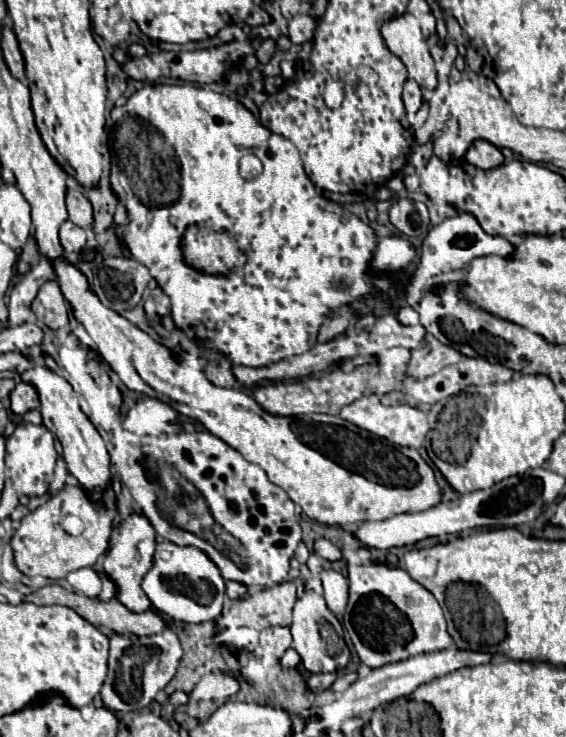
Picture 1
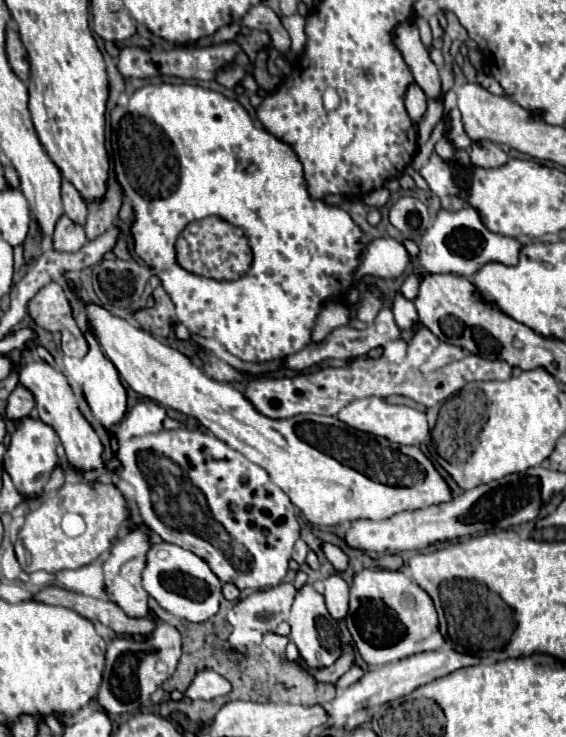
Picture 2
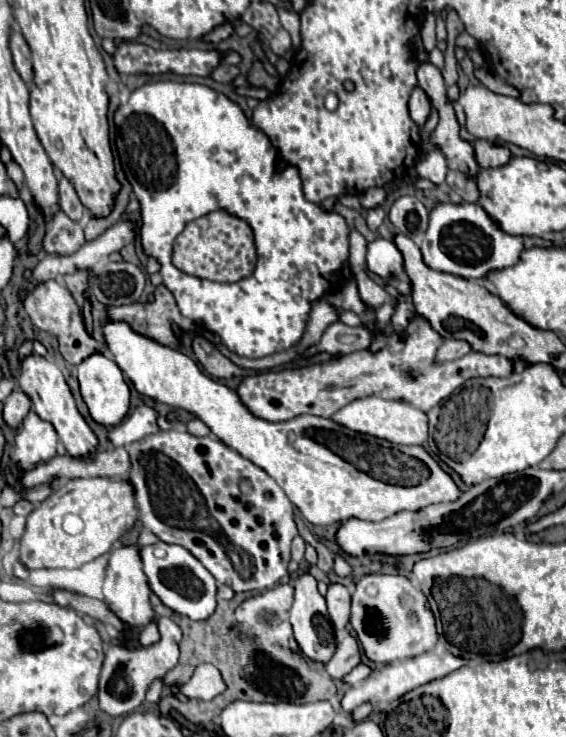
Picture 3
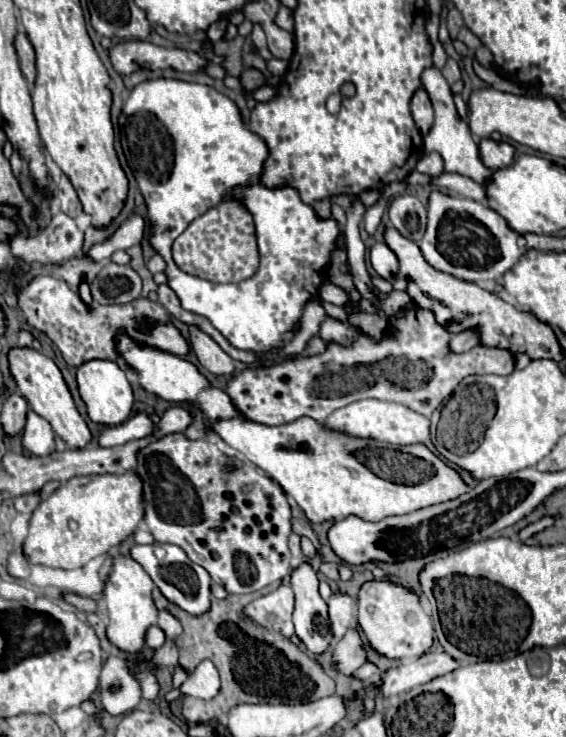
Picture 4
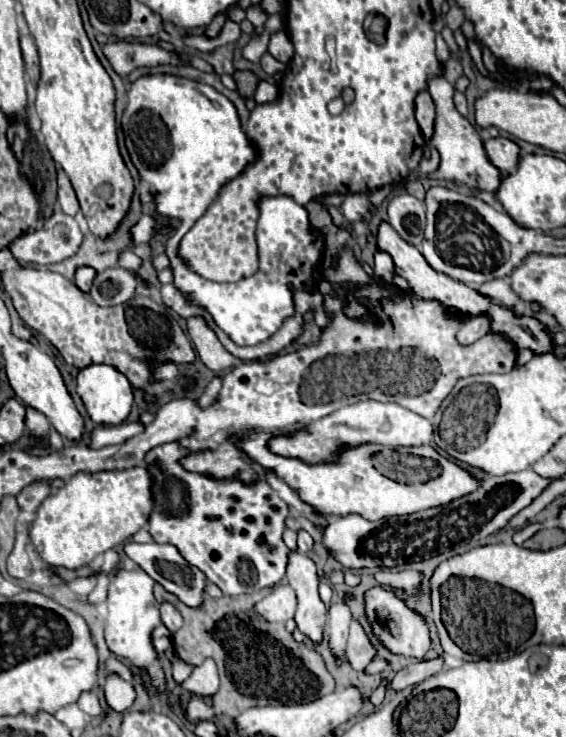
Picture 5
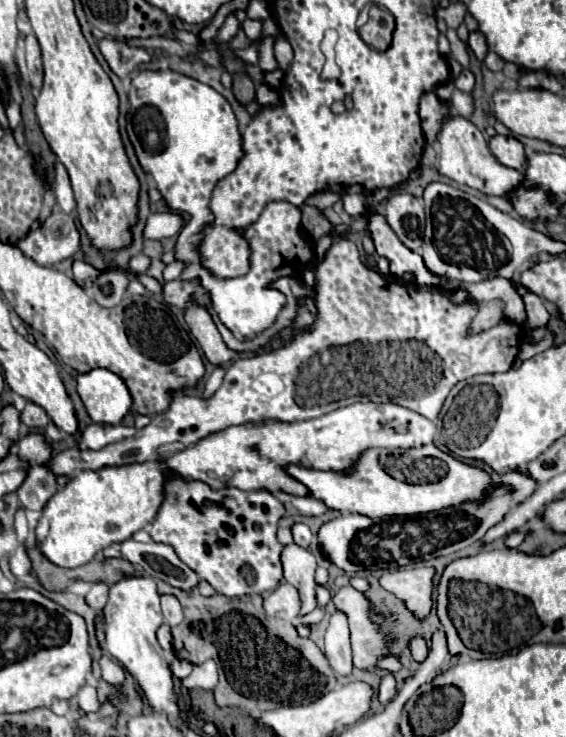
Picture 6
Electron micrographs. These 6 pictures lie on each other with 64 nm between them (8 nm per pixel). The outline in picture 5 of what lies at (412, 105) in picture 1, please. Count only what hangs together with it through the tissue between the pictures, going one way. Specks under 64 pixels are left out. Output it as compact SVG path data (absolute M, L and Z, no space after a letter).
M428 90L420 92L416 98L416 120L420 124L420 130L426 140L432 138L434 132L434 118L436 118L436 106Z

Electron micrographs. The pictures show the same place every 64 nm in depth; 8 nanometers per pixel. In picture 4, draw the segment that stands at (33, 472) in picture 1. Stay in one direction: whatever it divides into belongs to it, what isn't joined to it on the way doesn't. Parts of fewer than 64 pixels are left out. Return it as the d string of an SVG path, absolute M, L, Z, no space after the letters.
M28 410L28 420L22 432L22 444L32 456L48 456L56 450L52 426L34 410Z

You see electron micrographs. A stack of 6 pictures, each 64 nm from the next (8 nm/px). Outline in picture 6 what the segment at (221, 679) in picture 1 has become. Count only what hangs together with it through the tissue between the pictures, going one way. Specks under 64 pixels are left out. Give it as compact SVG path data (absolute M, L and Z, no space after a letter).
M212 660L204 662L204 664L196 664L192 674L188 678L182 680L184 688L192 690L192 688L202 688L202 690L214 690L214 686L218 684L218 672L216 672L216 664Z

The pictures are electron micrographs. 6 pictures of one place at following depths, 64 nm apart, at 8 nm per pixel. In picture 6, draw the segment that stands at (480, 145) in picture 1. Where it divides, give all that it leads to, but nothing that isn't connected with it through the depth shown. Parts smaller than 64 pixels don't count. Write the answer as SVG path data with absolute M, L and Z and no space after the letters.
M494 136L490 138L490 150L498 158L500 164L514 168L514 170L524 170L526 154L524 154L524 146L520 140L512 136Z

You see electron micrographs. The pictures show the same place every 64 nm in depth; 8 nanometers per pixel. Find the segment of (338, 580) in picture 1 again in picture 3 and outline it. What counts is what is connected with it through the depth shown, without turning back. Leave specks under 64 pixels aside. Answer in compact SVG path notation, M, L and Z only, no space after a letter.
M330 584L326 594L326 604L336 630L344 630L350 624L350 602L352 602L352 596L346 586Z

